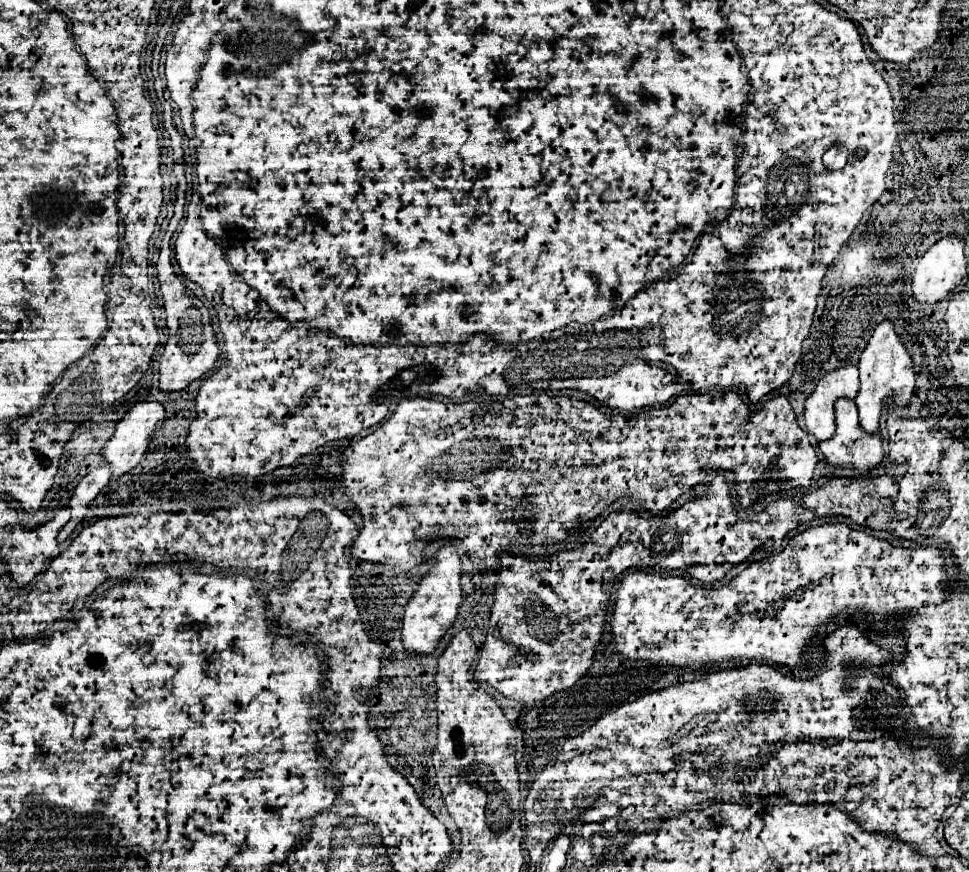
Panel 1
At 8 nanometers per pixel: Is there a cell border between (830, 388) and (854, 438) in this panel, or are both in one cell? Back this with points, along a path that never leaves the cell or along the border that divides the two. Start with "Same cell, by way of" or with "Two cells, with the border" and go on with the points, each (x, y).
Two cells, with the border (818, 443), (828, 441), (836, 433), (835, 403), (840, 398), (847, 398), (848, 400), (854, 401)

